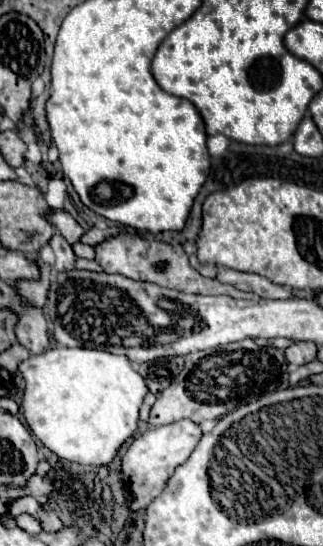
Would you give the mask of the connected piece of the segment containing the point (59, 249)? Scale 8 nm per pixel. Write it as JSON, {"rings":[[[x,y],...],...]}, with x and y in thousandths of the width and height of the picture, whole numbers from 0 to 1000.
{"rings":[[[170,427],[152,441],[152,449],[164,452],[164,463],[170,463],[170,496],[207,496],[207,493],[226,493],[226,482],[232,482],[232,463],[220,456],[220,449],[195,438],[195,430]]]}

